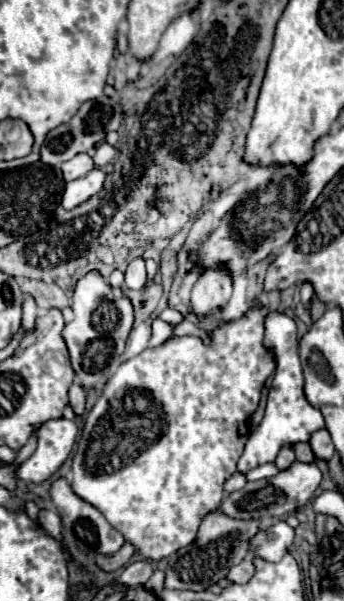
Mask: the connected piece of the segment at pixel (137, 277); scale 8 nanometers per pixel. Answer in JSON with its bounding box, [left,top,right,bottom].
[125,259,145,289]

